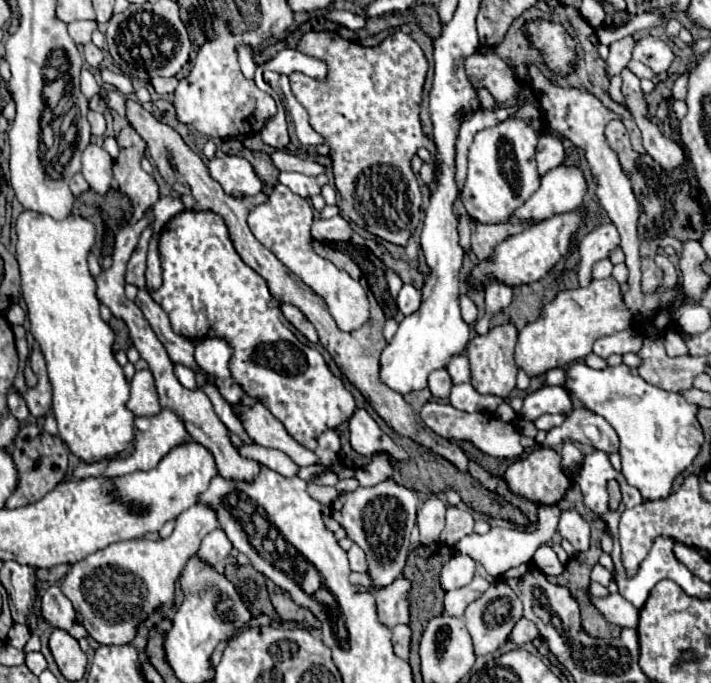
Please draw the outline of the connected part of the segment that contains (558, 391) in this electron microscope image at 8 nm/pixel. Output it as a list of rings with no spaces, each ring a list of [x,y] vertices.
[[[541,387],[523,399],[519,417],[535,419],[545,413],[569,413],[573,409],[565,387]]]

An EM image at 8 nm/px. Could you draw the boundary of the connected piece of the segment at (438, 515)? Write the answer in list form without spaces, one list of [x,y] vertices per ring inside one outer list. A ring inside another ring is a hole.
[[[431,495],[419,507],[419,531],[421,531],[421,545],[433,545],[439,541],[439,535],[445,527],[445,503]]]

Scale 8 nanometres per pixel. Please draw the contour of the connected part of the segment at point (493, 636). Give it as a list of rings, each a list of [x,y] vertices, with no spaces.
[[[493,581],[489,585],[489,589],[465,609],[465,615],[463,615],[467,631],[473,637],[475,653],[487,655],[487,653],[493,653],[499,647],[503,647],[509,639],[513,625],[521,619],[521,615],[523,615],[523,609],[521,609],[521,601],[515,595],[515,591],[509,585],[503,585],[503,581]]]

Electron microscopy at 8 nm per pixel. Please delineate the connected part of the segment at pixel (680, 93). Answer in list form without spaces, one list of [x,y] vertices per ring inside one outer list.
[[[681,73],[675,83],[673,83],[673,89],[671,89],[671,99],[685,99],[687,95],[687,73]]]

